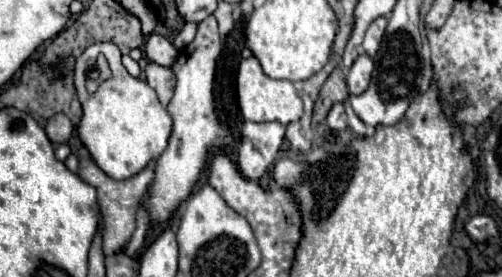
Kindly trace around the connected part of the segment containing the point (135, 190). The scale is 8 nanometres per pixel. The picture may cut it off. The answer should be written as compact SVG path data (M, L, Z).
M80 158L78 176L86 184L90 184L90 186L94 186L98 190L98 204L100 204L102 224L104 224L104 230L102 230L102 250L104 250L104 256L112 256L112 254L124 250L128 240L130 240L130 236L132 236L132 232L136 230L136 210L138 210L138 204L140 204L142 196L146 194L148 186L154 180L154 170L152 168L144 168L142 172L138 172L136 176L132 176L128 180L114 180L114 178L106 176L102 170L98 170L94 160Z

